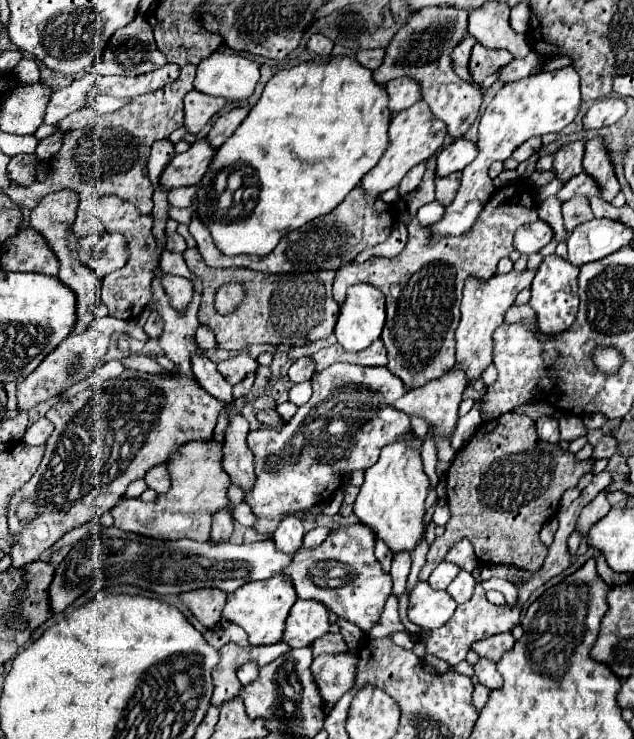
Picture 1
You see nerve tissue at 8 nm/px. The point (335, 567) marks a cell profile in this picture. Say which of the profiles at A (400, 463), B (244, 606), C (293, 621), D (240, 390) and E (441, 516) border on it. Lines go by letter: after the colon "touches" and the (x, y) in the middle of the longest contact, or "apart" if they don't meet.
A: touches (369, 528)
B: touches (292, 584)
C: touches (315, 599)
D: apart
E: apart

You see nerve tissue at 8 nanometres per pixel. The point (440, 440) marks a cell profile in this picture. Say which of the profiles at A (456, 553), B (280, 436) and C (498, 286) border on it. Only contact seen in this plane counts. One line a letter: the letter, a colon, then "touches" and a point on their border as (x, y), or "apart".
A: apart
B: touches (398, 408)
C: touches (463, 372)

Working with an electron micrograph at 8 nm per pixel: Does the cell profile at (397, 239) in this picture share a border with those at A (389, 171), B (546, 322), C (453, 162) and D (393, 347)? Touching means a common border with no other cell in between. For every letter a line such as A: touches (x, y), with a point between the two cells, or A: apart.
A: apart
B: apart
C: apart
D: touches (387, 257)

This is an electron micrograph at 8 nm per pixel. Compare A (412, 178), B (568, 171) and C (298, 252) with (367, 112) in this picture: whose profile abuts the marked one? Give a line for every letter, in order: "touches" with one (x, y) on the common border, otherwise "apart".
A: apart
B: apart
C: touches (277, 243)

